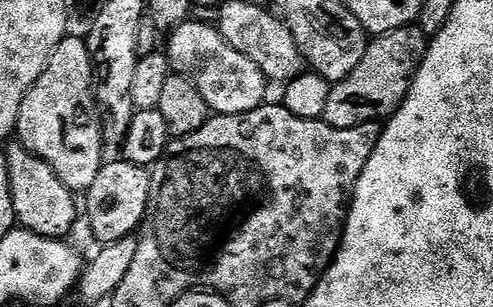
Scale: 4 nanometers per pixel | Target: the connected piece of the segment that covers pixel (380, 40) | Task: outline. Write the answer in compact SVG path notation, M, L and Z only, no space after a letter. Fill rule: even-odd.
M418 24L377 35L367 45L364 56L360 56L360 64L352 68L350 75L331 85L328 104L324 108L321 121L338 130L347 130L353 126L362 126L365 122L389 119L406 99L406 93L410 90L427 45L427 31Z

